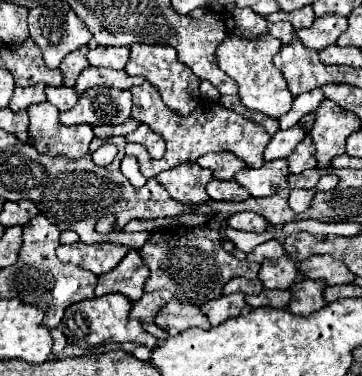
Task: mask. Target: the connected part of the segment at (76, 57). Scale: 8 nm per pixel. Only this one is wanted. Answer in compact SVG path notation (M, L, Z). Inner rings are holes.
M86 44L86 46L82 46L82 48L70 52L70 54L62 60L60 70L62 70L62 74L64 74L64 84L66 84L66 86L74 86L78 74L80 74L84 68L88 68L88 58L86 58L88 50L90 50L90 46Z

